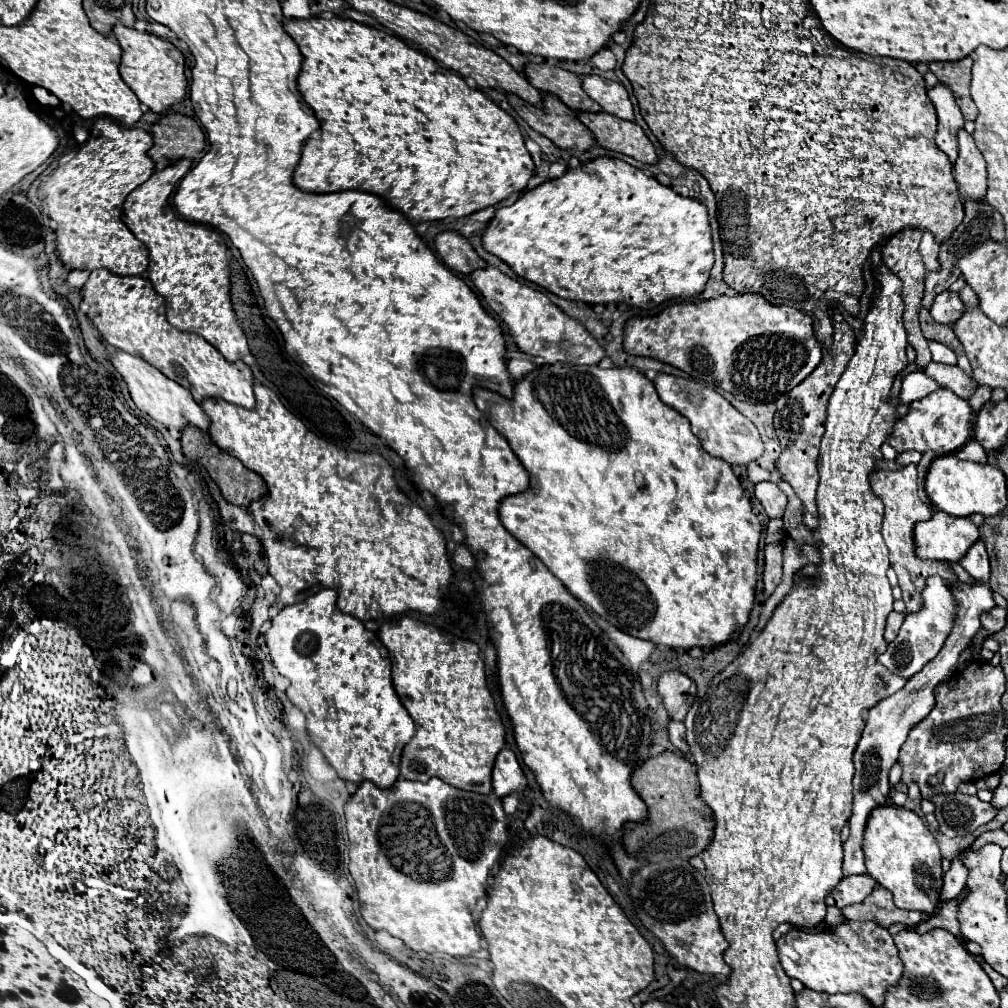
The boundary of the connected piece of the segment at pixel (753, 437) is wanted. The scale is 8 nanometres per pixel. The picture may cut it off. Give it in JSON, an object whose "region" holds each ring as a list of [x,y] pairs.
{"region":[[[664,373],[656,375],[654,385],[660,399],[690,421],[692,433],[700,439],[702,449],[708,455],[726,459],[726,463],[730,465],[748,465],[764,453],[764,443],[758,435],[758,429],[744,415],[740,415],[718,391],[704,387],[692,379],[664,375]]]}

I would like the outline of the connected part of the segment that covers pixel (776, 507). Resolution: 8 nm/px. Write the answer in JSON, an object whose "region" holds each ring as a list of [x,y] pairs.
{"region":[[[772,481],[758,483],[756,485],[756,497],[762,503],[764,511],[768,513],[768,517],[782,517],[784,515],[786,495],[778,489],[776,483],[772,483]]]}

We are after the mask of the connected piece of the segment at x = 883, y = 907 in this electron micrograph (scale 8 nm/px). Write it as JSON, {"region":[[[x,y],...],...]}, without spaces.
{"region":[[[874,887],[874,891],[868,895],[868,899],[854,903],[852,907],[842,907],[840,909],[846,919],[852,921],[878,921],[882,927],[890,927],[892,923],[906,923],[908,927],[918,925],[924,915],[920,911],[906,911],[898,909],[892,901],[892,893],[884,887]]]}

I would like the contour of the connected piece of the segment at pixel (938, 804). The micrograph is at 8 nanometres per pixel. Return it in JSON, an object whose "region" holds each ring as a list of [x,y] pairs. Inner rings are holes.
{"region":[[[956,793],[932,795],[938,829],[948,837],[960,837],[976,831],[978,827],[990,823],[996,817],[996,809],[990,803],[982,803],[978,797]]]}

